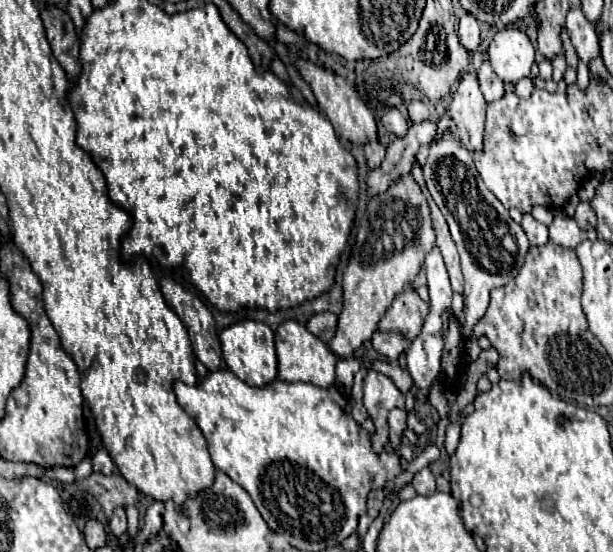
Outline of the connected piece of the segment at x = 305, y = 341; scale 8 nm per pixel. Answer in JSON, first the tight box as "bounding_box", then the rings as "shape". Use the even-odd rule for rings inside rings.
{"bounding_box":[276,320,336,388],"shape":[[[288,320],[276,330],[276,352],[278,352],[278,378],[284,382],[308,382],[320,388],[328,388],[336,380],[336,356],[320,338],[306,330],[296,320]]]}

